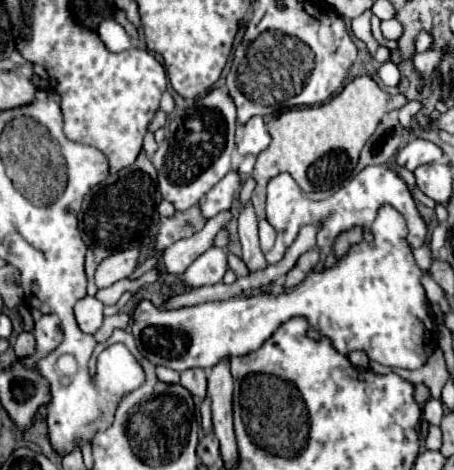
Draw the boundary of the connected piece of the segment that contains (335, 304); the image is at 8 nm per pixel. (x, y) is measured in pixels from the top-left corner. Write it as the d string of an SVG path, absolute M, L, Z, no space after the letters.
M381 205L377 217L371 225L373 241L361 241L347 249L347 253L335 261L333 267L323 271L311 271L295 289L285 293L259 293L251 297L233 297L227 301L209 301L193 307L181 309L159 309L149 299L141 299L133 311L133 337L137 349L143 357L147 357L153 365L165 365L175 371L185 371L189 367L209 369L219 361L247 355L249 351L257 351L279 325L293 317L305 317L309 327L317 331L321 337L331 339L333 349L341 355L349 355L351 351L367 353L369 361L377 361L387 367L401 367L401 369L419 369L427 363L427 341L431 337L431 353L437 347L437 329L431 317L431 307L425 297L425 289L421 285L423 271L413 259L413 251L407 243L407 223L405 217L389 207Z

